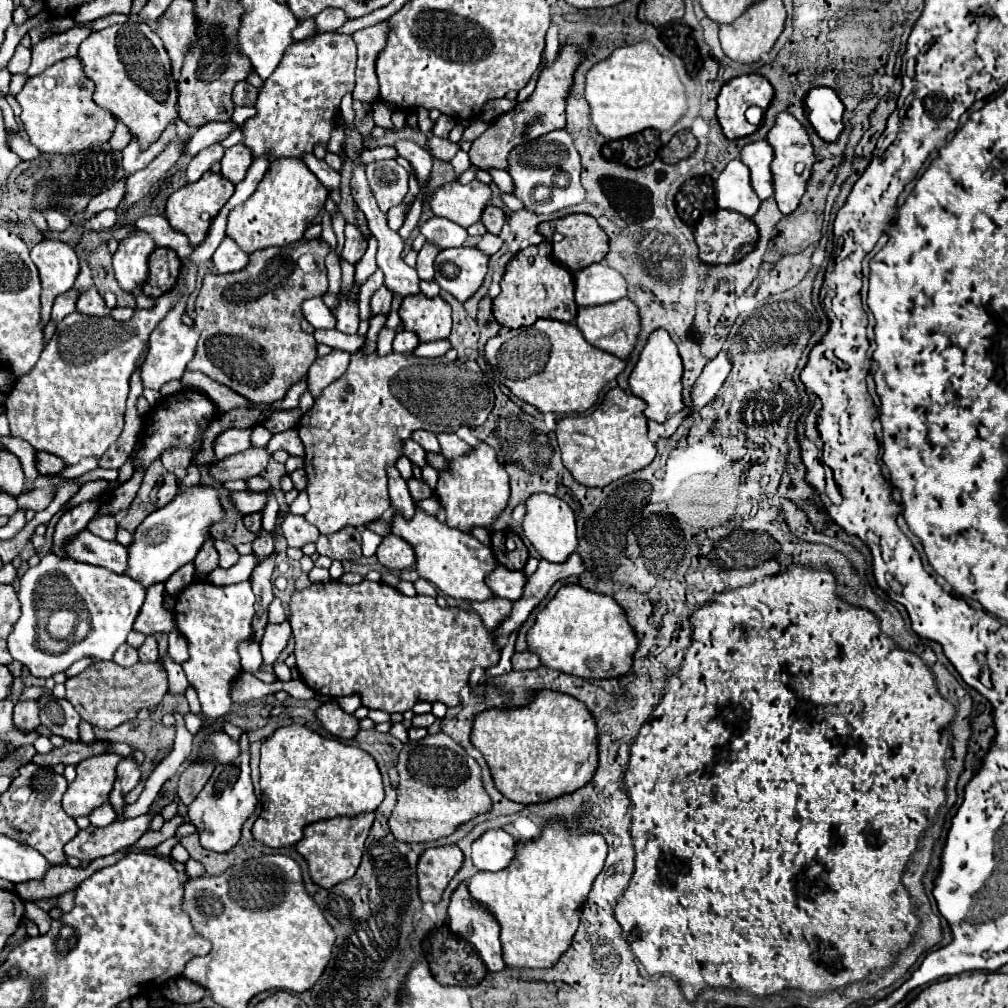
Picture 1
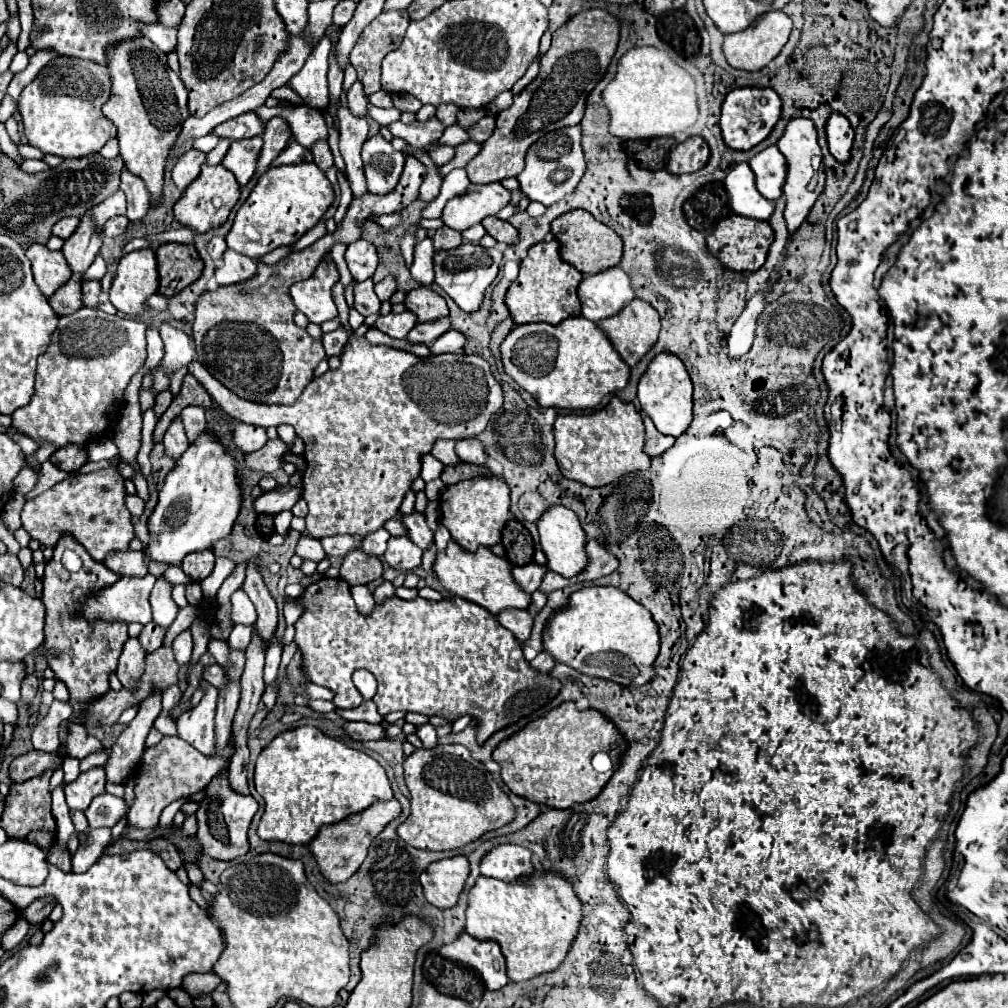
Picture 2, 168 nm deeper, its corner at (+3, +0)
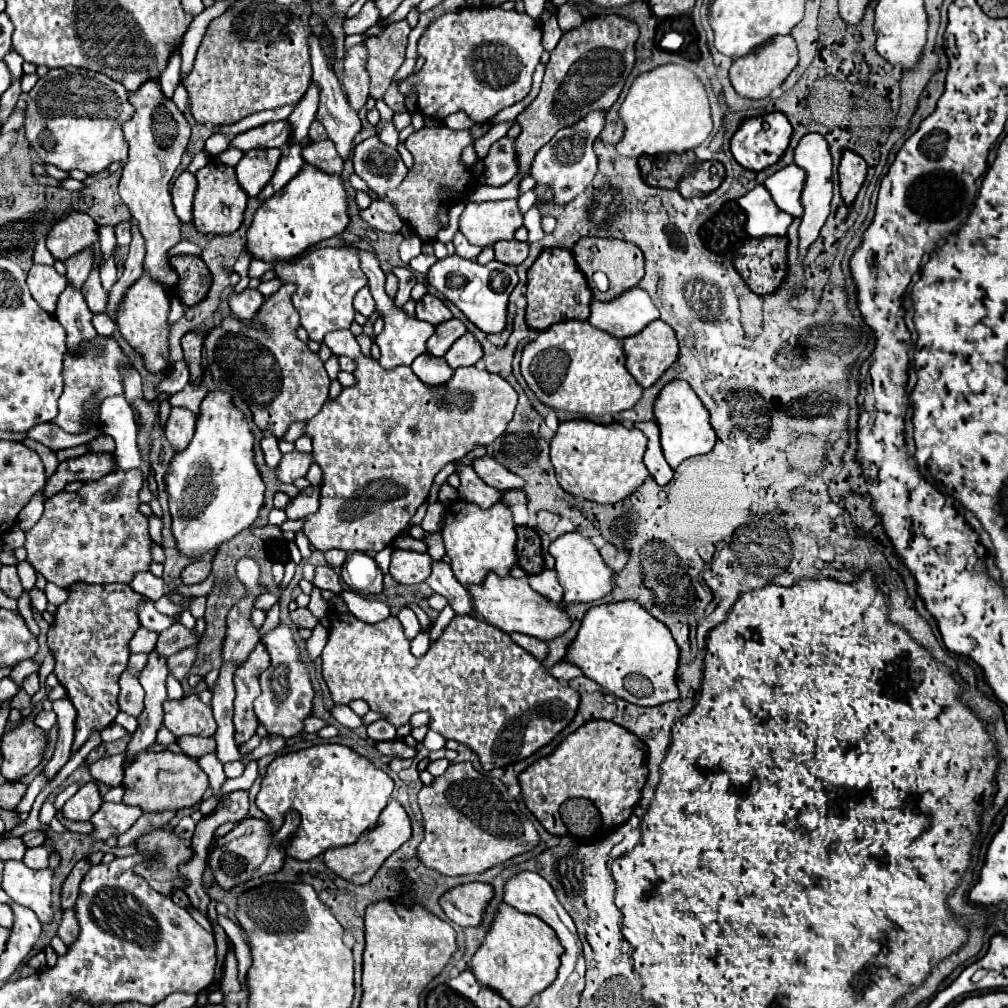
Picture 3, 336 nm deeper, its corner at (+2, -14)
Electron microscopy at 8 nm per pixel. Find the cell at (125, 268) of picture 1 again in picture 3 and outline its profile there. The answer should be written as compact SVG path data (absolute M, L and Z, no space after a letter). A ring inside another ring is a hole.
M144 274L134 286L128 288L126 296L124 296L124 304L118 312L118 330L120 334L126 338L126 342L142 356L144 366L148 372L158 374L158 372L166 372L170 366L170 350L168 350L168 334L170 334L170 326L168 326L168 294L164 292L164 288L160 284L156 284L148 274Z

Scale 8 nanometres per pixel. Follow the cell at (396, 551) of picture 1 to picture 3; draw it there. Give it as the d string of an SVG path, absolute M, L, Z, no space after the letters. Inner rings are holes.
M396 548L392 552L390 576L398 584L420 584L426 580L426 576L430 576L430 564L432 564L430 554Z

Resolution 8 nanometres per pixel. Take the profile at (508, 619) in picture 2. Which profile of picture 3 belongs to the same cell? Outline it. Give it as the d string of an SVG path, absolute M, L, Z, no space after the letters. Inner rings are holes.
M510 634L510 638L522 646L526 652L530 652L532 656L536 656L538 660L544 660L548 656L548 644L538 640L538 638L532 638L532 636L526 636L526 634Z

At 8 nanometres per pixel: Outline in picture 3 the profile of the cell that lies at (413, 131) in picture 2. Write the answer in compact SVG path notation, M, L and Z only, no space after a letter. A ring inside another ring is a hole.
M446 126L416 130L406 140L406 148L414 156L414 168L418 168L418 174L408 174L402 184L394 192L388 192L384 198L394 204L398 216L402 216L402 222L410 224L422 242L436 240L436 234L442 228L438 214L448 210L450 204L466 198L476 186L474 172L462 164L462 150L468 144L472 144L468 130L450 130Z

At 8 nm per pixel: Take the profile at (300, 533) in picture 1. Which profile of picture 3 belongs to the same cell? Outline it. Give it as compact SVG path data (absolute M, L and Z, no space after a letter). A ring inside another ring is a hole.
M318 566L318 568L316 568L314 586L320 588L320 590L330 590L330 592L334 592L334 594L340 594L340 592L342 592L340 578L338 578L338 574L336 574L330 566Z

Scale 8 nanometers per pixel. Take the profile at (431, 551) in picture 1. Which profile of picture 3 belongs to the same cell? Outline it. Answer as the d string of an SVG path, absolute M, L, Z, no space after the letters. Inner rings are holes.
M488 574L480 586L470 586L468 590L474 602L474 612L478 612L476 616L500 628L506 634L520 632L548 642L562 636L572 626L572 618L566 614L566 610L546 600L542 594L534 592L526 580L516 580L512 576L500 578L500 576Z

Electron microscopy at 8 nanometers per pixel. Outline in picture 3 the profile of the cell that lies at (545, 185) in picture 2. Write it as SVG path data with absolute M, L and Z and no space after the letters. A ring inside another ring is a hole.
M604 110L590 112L582 120L578 120L576 124L558 130L554 134L554 138L542 146L542 150L534 156L534 162L530 166L530 174L538 180L538 186L534 188L538 198L542 198L542 194L548 188L552 188L554 190L552 202L554 204L568 204L580 192L586 190L586 186L594 180L596 166L598 166L598 158L592 150L592 144L598 138L598 134L602 132L604 124L606 124L606 112Z

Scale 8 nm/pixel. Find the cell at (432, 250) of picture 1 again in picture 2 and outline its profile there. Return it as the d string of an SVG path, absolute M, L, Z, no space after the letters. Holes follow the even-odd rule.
M443 226L443 228L439 228L439 230L435 232L435 236L433 236L431 240L433 240L433 248L435 248L437 252L439 252L439 250L453 250L455 246L461 244L461 232Z

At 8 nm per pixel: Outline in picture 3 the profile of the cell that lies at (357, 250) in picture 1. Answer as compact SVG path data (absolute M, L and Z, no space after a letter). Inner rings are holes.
M364 286L364 288L356 294L356 298L354 298L354 308L356 308L362 316L366 316L366 318L370 318L370 316L374 314L376 306L374 306L374 298L372 298L368 286Z

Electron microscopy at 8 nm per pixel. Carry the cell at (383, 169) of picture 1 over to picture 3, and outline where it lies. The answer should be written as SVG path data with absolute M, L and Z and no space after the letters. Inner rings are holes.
M372 136L356 146L354 170L380 198L388 190L398 188L408 174L398 150L382 144L378 136Z

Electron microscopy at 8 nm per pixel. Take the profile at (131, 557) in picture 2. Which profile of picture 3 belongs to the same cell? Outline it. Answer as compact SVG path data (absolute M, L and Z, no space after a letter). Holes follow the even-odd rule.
M140 572L140 574L136 574L134 580L130 582L130 586L138 594L142 594L142 596L146 596L150 600L158 600L158 598L164 596L164 580L156 578L152 572Z

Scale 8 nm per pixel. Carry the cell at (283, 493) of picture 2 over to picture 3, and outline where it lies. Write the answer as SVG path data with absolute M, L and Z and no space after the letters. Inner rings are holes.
M318 486L304 488L294 500L290 500L290 504L286 508L288 518L298 520L298 518L306 518L306 516L314 514L318 510L318 494L320 494Z

